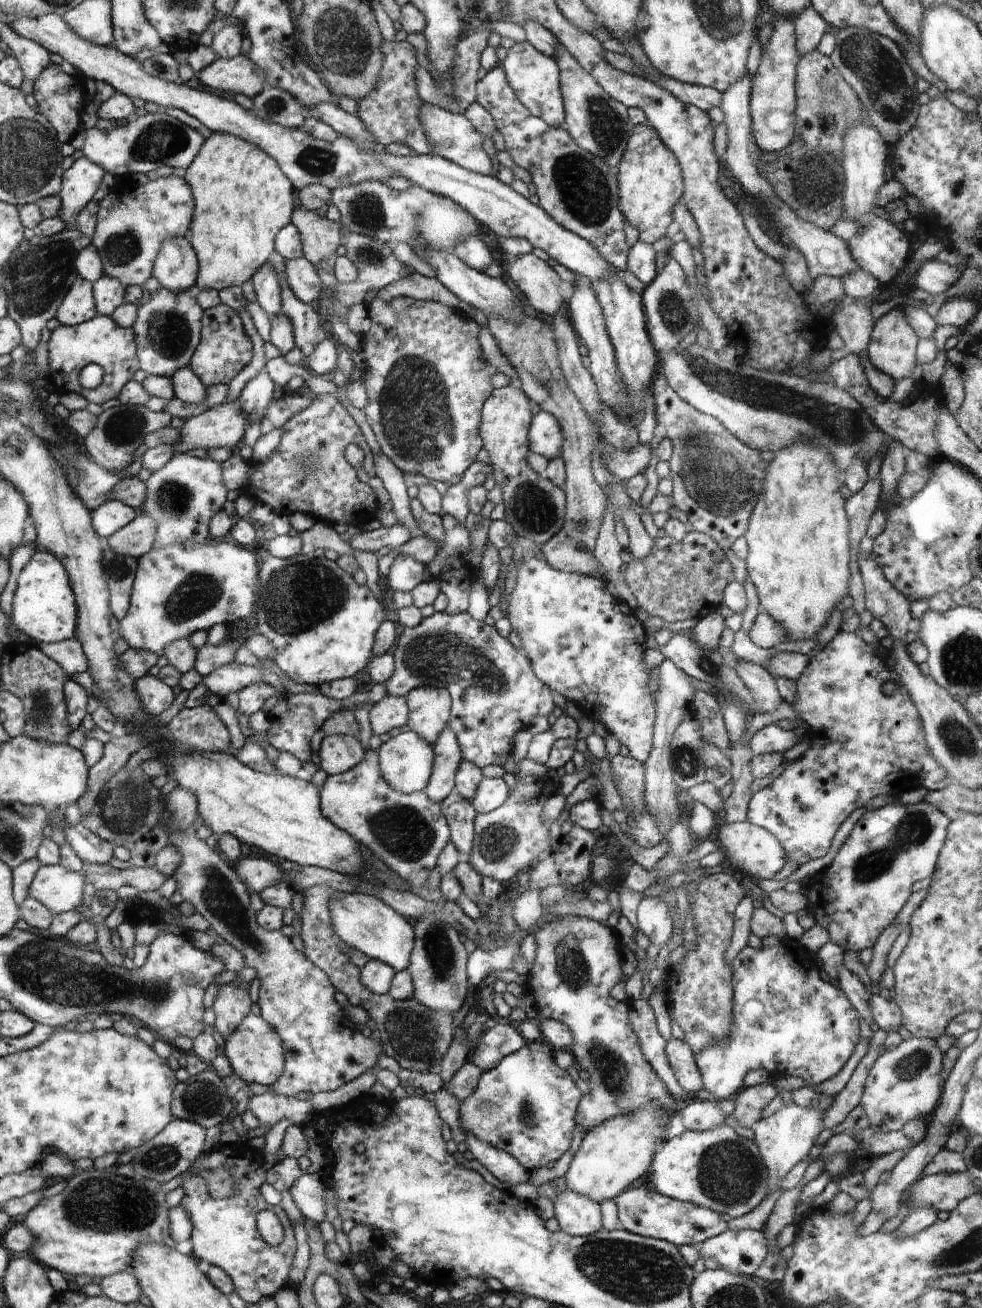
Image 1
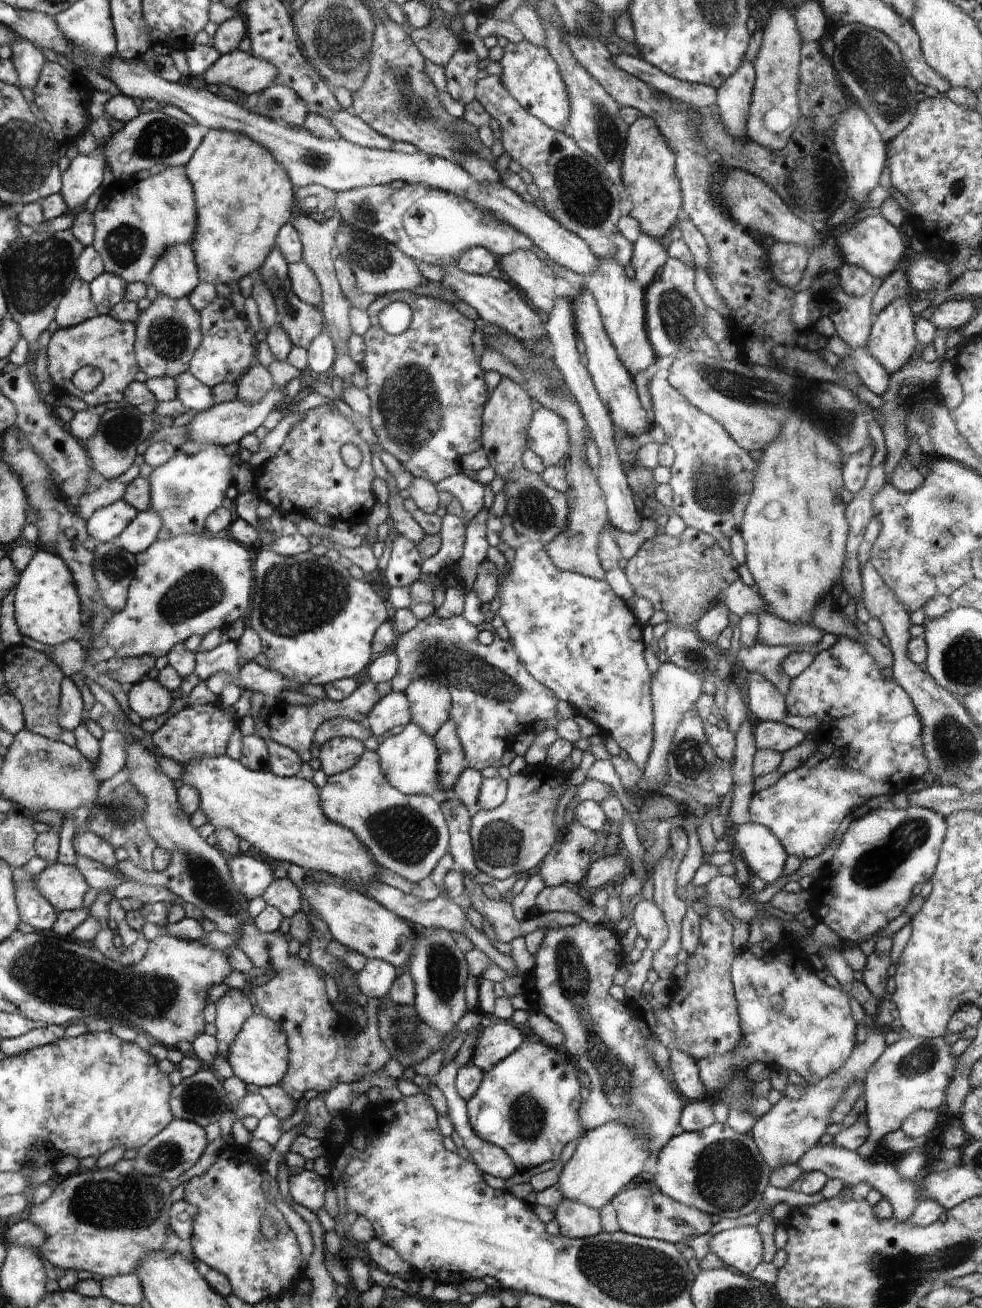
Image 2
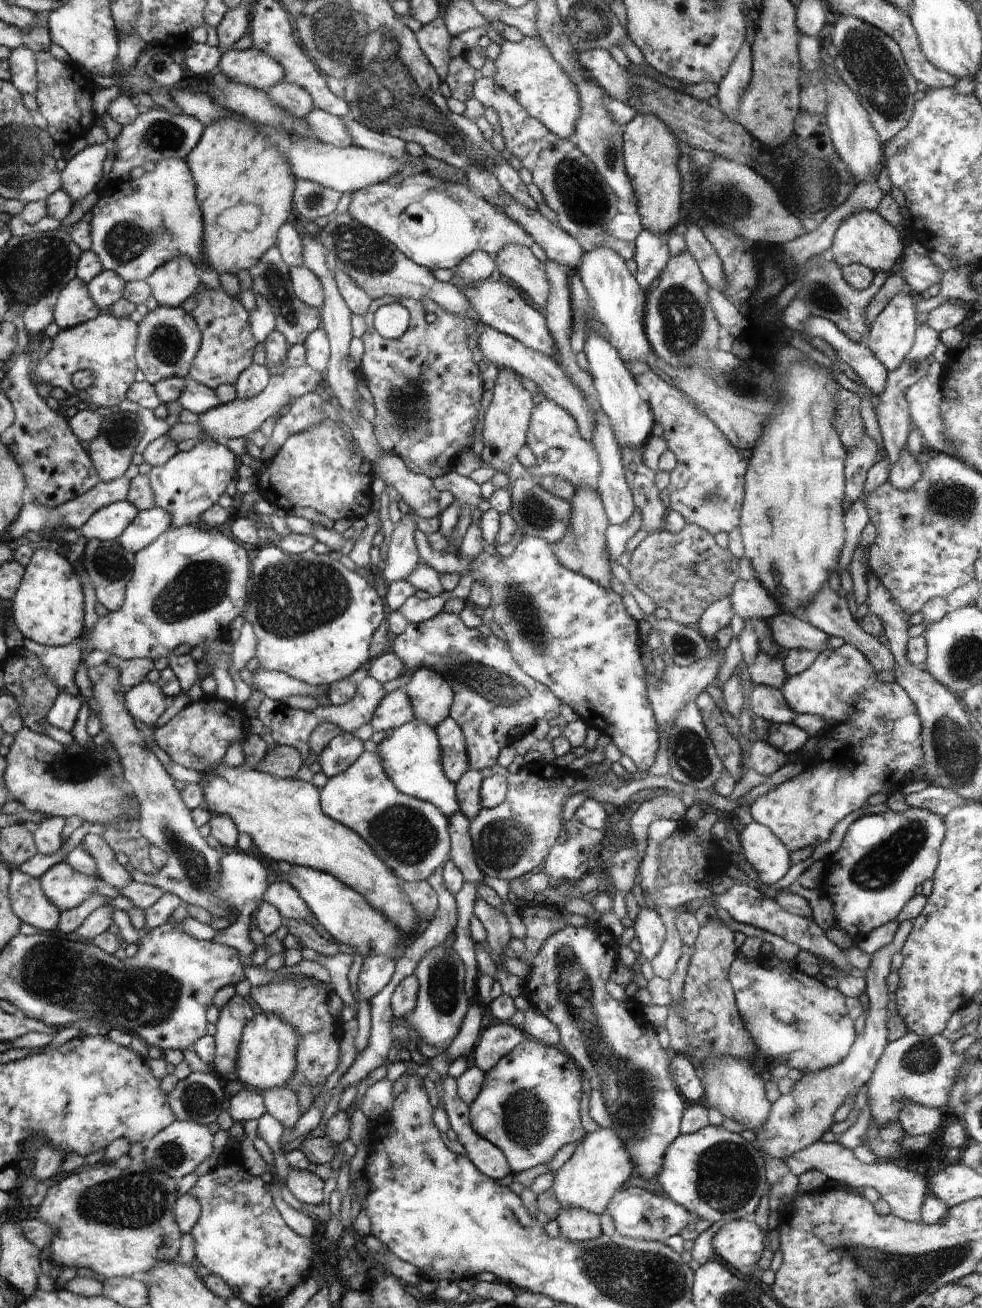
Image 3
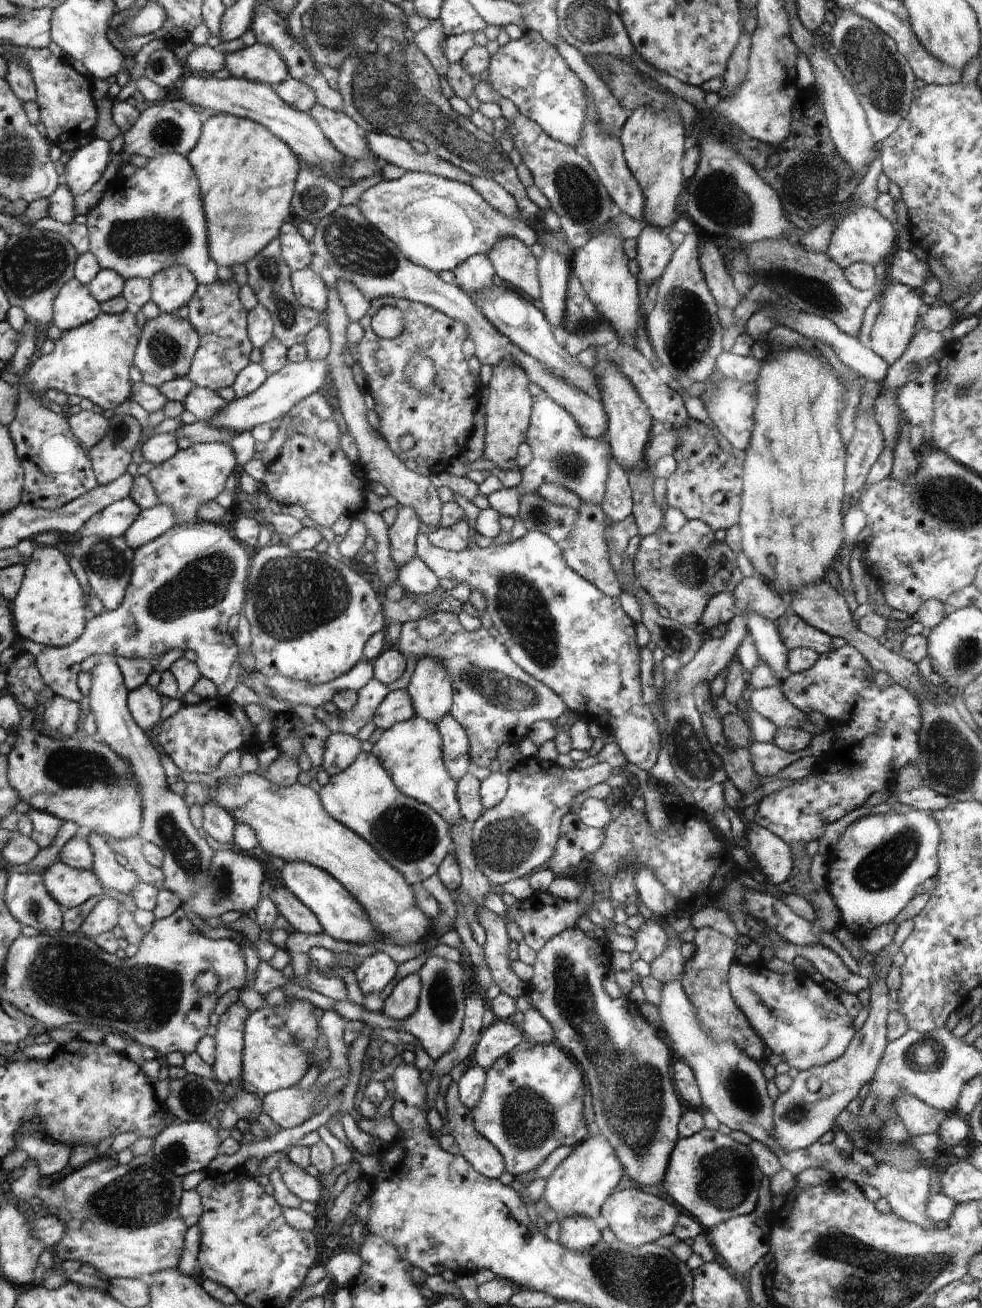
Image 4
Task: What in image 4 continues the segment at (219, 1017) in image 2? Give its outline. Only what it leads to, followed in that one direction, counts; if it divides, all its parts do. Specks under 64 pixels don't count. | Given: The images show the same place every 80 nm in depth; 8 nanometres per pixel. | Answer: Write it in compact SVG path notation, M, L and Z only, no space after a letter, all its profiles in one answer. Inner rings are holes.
M238 1000L220 1015L214 1037L215 1061L212 1067L214 1078L221 1087L230 1083L230 1080L241 1078L243 1032L250 1013L243 1002Z

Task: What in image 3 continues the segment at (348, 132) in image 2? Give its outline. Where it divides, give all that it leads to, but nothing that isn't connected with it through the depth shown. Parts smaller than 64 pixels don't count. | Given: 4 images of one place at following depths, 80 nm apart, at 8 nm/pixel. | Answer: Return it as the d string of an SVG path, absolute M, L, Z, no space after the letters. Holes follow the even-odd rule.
M348 116L342 120L347 125L347 131L350 133L354 145L395 157L408 155L405 151L405 142L403 140L372 130L354 119L349 119Z

